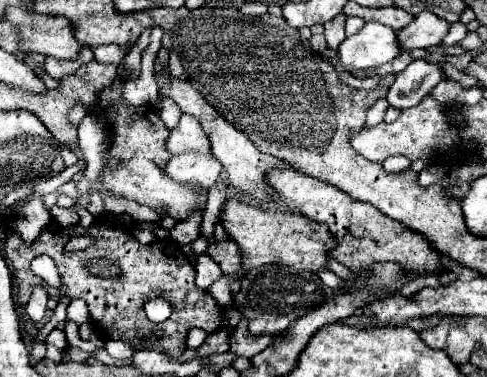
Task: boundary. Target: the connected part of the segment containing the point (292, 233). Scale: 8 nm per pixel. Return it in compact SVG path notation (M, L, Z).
M228 200L224 208L224 230L232 236L234 242L240 244L242 264L240 274L222 274L209 288L208 292L218 302L220 309L230 307L233 298L230 292L230 282L240 279L246 270L258 268L262 264L282 264L290 266L298 272L320 272L326 268L330 260L330 250L336 248L336 240L324 224L318 224L306 216L282 214L282 212L266 212L262 208L242 204L238 200Z

